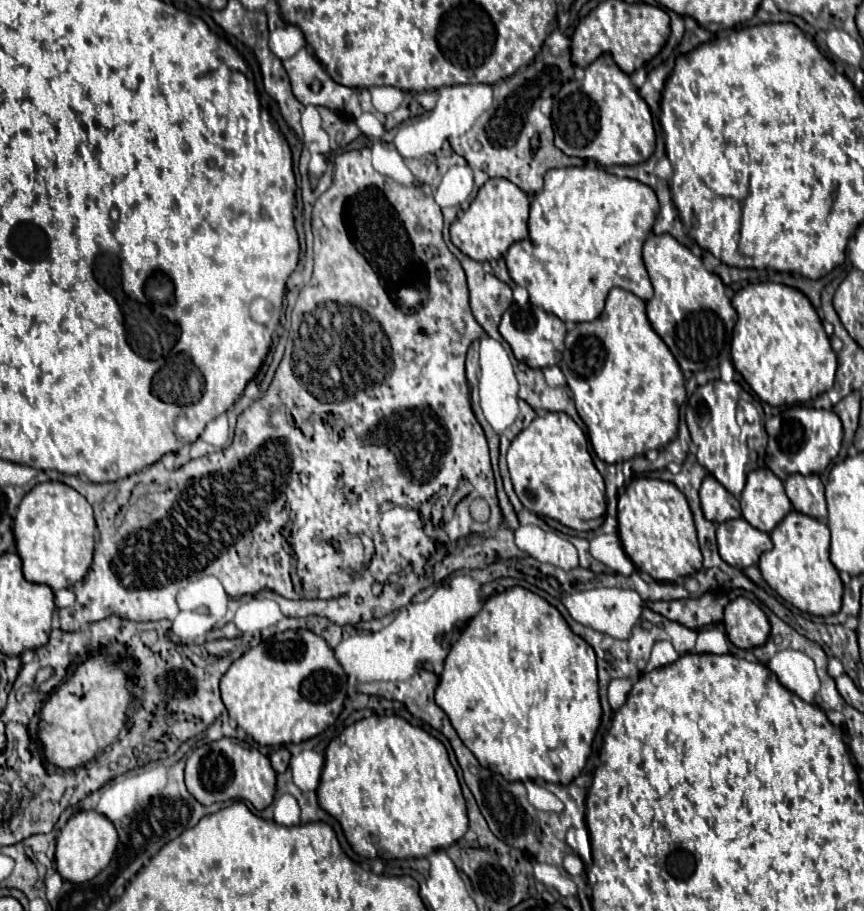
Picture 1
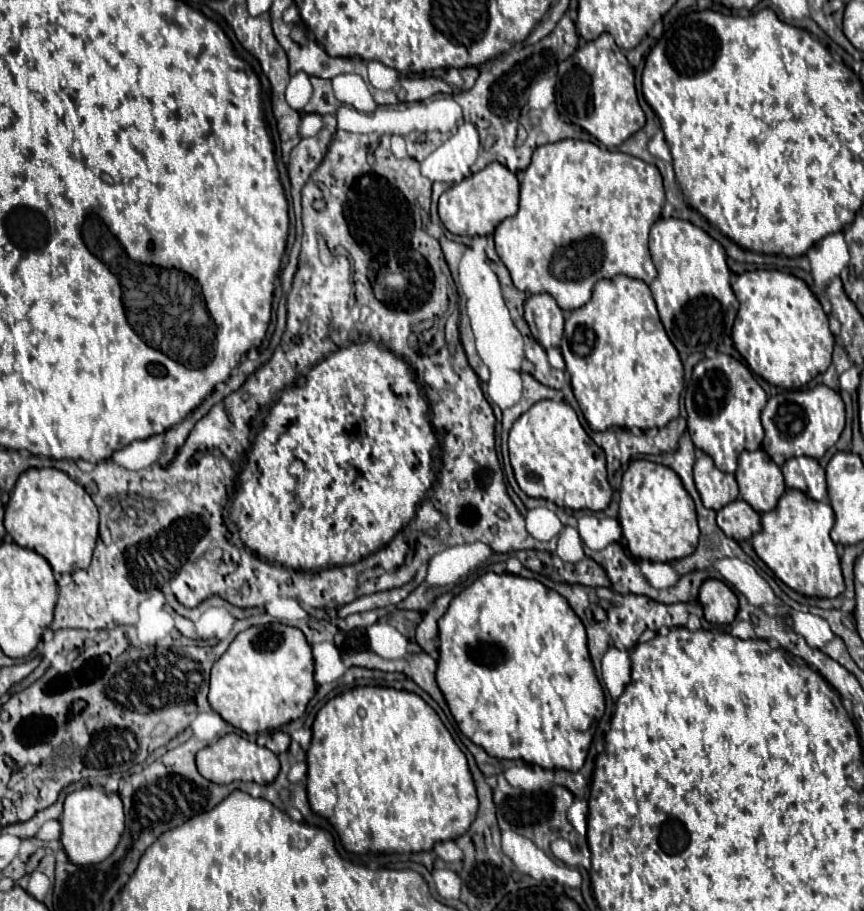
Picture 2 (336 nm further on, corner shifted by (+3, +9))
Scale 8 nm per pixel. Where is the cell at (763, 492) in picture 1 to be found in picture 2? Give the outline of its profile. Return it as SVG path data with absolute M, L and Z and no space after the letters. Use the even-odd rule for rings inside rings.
M743 451L735 471L741 497L757 511L771 511L785 493L781 469L765 455L765 451Z

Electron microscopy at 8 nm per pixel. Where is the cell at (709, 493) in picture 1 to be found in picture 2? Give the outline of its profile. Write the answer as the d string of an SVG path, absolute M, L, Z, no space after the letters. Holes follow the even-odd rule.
M701 455L693 467L693 479L707 509L721 509L739 497L735 475L721 473L709 455Z

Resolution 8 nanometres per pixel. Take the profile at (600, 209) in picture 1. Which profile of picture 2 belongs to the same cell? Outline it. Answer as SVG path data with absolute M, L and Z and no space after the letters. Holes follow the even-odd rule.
M563 139L547 143L535 149L531 165L523 171L519 211L495 229L495 249L517 289L549 293L563 311L573 311L589 303L591 289L599 279L611 279L619 273L645 283L655 279L657 269L647 251L647 239L663 203L663 179L655 165L589 141Z

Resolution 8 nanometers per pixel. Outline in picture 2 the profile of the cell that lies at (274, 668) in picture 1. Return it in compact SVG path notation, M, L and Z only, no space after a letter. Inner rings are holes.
M271 623L239 633L211 669L209 703L227 723L247 735L279 729L299 719L317 693L315 657L301 629Z

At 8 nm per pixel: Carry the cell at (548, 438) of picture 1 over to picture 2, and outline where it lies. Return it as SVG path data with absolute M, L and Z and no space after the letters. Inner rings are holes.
M543 399L535 403L529 411L525 411L511 427L509 431L509 457L511 467L515 471L515 479L523 493L537 499L547 499L555 503L557 507L579 511L579 509L591 509L591 511L603 511L611 501L611 485L607 481L607 469L605 469L605 453L599 449L593 439L585 433L583 425L579 423L577 413L569 407L565 401L553 401Z

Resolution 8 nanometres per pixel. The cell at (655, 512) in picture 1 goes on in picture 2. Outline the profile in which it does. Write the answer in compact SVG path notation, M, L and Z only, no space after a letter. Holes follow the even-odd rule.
M645 459L632 460L623 473L619 494L617 519L633 557L669 563L689 557L695 551L699 541L699 527L693 499L689 499L689 493L681 487L681 479L677 479L673 469Z

